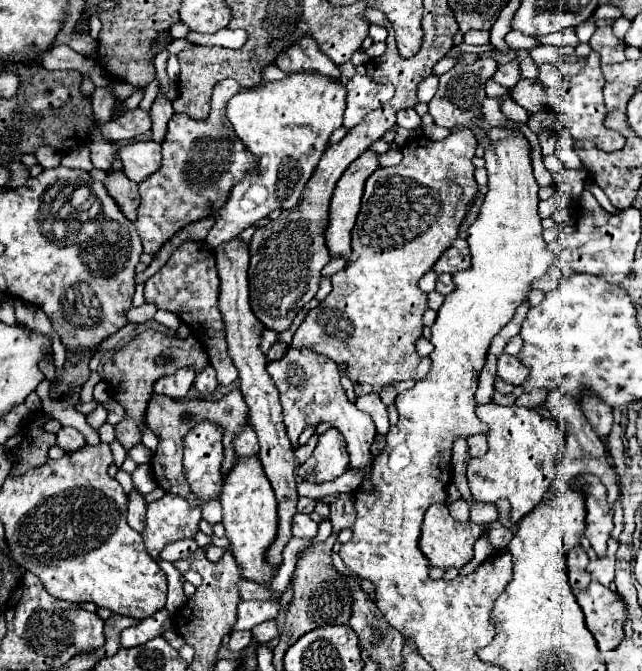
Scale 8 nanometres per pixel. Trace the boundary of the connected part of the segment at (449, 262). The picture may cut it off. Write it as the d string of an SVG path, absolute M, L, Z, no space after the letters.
M451 246L449 250L443 252L443 256L437 260L437 264L433 266L433 270L437 274L443 274L443 272L449 272L449 274L455 274L459 270L467 270L471 266L471 254L467 250L459 252L455 246Z

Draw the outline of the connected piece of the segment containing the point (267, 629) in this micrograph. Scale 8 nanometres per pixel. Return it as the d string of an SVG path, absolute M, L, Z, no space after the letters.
M267 620L267 622L259 624L259 626L255 626L251 632L253 632L253 640L257 644L265 644L265 642L269 642L269 640L273 640L277 636L275 620Z

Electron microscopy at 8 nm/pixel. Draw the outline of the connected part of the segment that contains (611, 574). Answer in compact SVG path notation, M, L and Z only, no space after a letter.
M611 538L611 540L609 540L609 548L607 548L609 554L607 554L605 558L595 560L595 564L589 564L591 576L593 576L597 582L601 582L603 586L611 586L611 582L613 582L613 578L615 578L618 546L618 541Z

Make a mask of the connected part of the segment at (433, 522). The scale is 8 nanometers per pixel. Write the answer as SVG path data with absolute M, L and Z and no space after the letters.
M433 504L423 520L421 526L421 538L419 548L423 550L423 556L429 560L435 568L461 568L473 558L473 544L475 540L485 532L485 524L473 524L473 522L457 522L451 518L445 504Z

